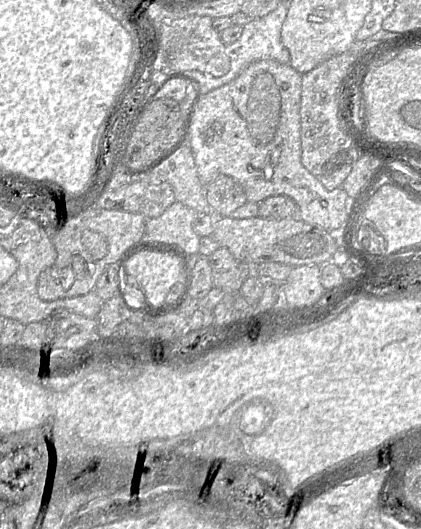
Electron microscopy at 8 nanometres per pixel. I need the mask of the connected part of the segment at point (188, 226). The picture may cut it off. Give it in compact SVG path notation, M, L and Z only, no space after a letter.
M176 201L161 216L147 219L146 237L176 243L188 253L199 255L201 237L193 229L197 214Z

